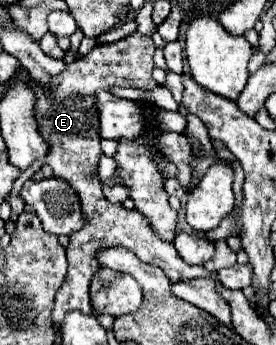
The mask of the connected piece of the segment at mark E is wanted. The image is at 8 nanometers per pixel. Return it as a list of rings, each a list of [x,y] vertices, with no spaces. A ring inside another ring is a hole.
[[[138,32],[112,42],[112,44],[96,44],[84,60],[76,60],[76,76],[70,78],[70,90],[68,86],[60,88],[60,82],[54,82],[52,92],[44,92],[36,82],[32,88],[36,90],[36,120],[40,126],[40,134],[50,144],[48,164],[54,170],[56,178],[68,180],[76,194],[82,200],[86,226],[70,236],[70,244],[66,248],[68,256],[68,276],[64,280],[64,286],[56,294],[54,304],[54,328],[60,328],[62,316],[70,310],[80,310],[84,314],[92,312],[90,304],[90,280],[98,270],[96,264],[96,252],[100,248],[110,246],[124,246],[132,250],[140,260],[160,266],[170,282],[186,280],[186,278],[200,278],[200,276],[212,276],[214,272],[208,272],[204,266],[188,266],[176,252],[174,244],[162,242],[162,238],[152,230],[148,220],[138,210],[126,210],[122,204],[112,204],[102,196],[102,182],[96,176],[98,172],[98,158],[102,156],[100,150],[100,134],[98,134],[98,116],[96,116],[96,90],[108,90],[112,86],[120,88],[140,88],[140,90],[152,90],[156,88],[156,80],[152,78],[154,68],[154,42],[148,36],[142,36]]]

